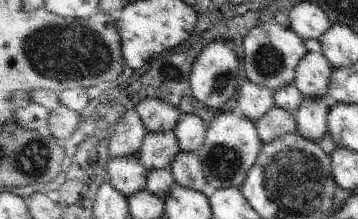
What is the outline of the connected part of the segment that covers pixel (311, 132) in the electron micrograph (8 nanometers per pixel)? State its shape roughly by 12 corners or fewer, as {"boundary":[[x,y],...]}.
{"boundary":[[304,97],[296,131],[319,142],[334,98]]}

